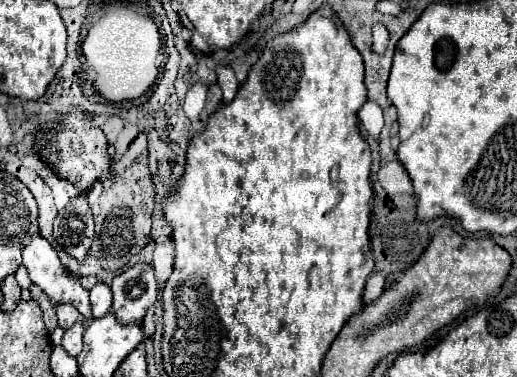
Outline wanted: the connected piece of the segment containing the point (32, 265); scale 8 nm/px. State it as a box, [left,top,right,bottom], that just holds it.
[23,233,93,321]

